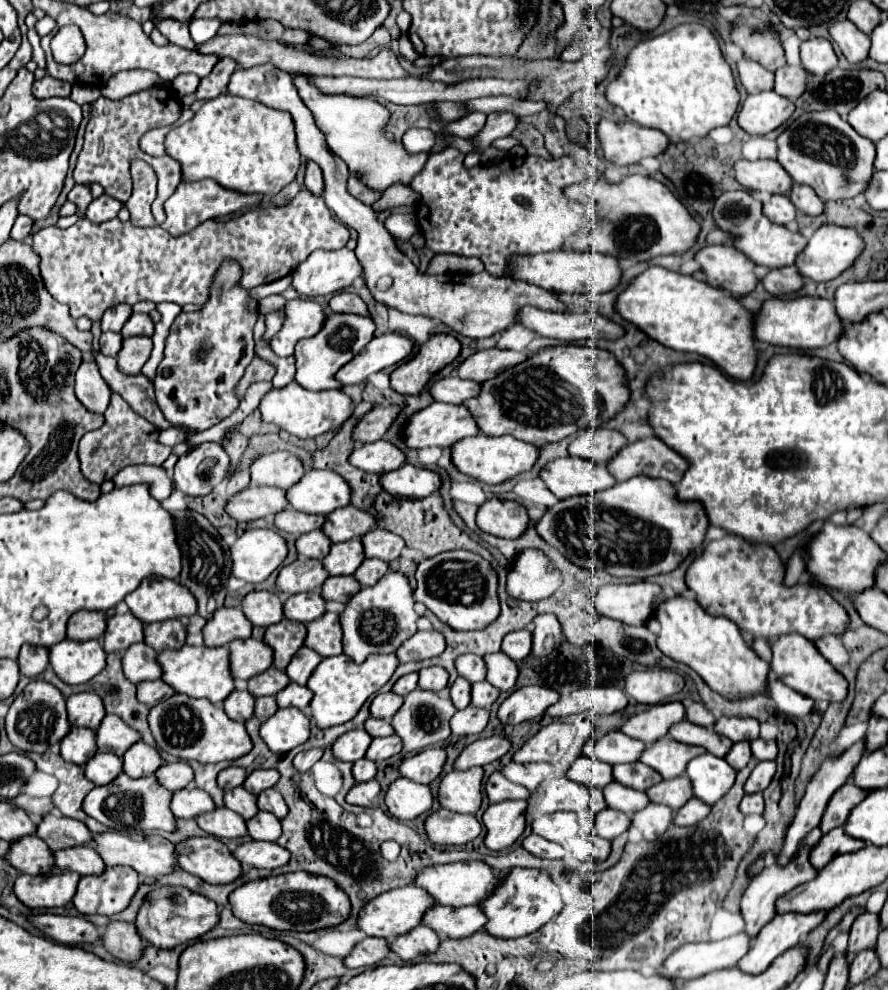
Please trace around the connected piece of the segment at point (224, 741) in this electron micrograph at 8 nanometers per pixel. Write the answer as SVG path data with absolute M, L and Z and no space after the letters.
M173 694L171 698L151 706L147 722L159 750L173 754L181 760L197 760L203 764L223 762L235 760L251 750L251 738L243 722L231 720L219 704L211 704L203 698Z

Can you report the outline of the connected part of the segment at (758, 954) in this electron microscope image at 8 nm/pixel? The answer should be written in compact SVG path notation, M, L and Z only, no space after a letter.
M813 912L813 914L777 914L769 924L765 924L759 932L759 936L753 940L747 956L739 960L737 968L747 974L759 974L767 970L767 966L787 952L789 948L795 948L805 936L817 928L823 920L825 912Z

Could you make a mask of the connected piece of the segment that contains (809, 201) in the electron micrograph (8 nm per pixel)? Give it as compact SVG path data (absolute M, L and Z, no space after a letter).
M793 184L791 192L789 192L789 200L795 204L797 210L801 210L809 216L817 216L823 212L823 202L805 184Z

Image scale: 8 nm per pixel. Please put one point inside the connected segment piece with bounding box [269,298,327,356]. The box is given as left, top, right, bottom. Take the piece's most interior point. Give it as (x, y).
(303, 318)

